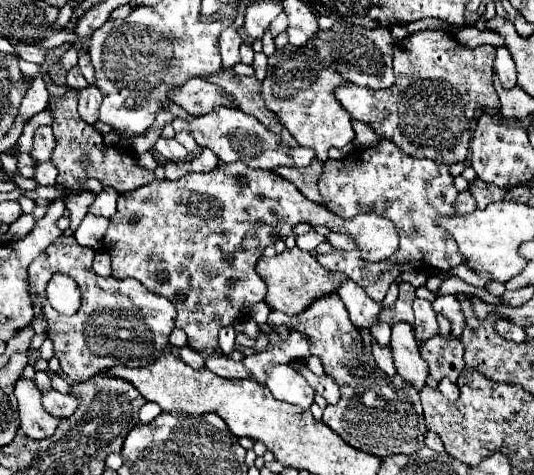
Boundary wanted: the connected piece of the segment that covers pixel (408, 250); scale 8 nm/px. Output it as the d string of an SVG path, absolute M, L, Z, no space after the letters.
M381 141L375 147L363 147L363 149L355 149L351 155L347 155L341 161L329 159L325 163L325 169L321 173L321 181L317 181L321 199L325 201L325 207L339 215L341 219L351 219L359 213L375 213L381 217L387 217L393 221L393 225L399 231L399 249L397 253L393 253L393 257L389 257L387 261L381 263L365 263L361 261L360 251L355 250L345 252L339 249L333 249L325 255L317 255L317 261L321 267L329 269L331 273L345 273L345 275L353 275L353 281L373 299L373 301L383 301L389 285L407 269L439 269L439 271L447 271L449 267L461 265L461 255L457 251L457 243L453 241L453 237L443 229L435 225L435 219L439 217L449 217L455 215L453 203L457 197L457 189L453 187L453 177L449 173L447 165L435 163L431 159L415 159L409 157L405 153L401 153L391 141Z

